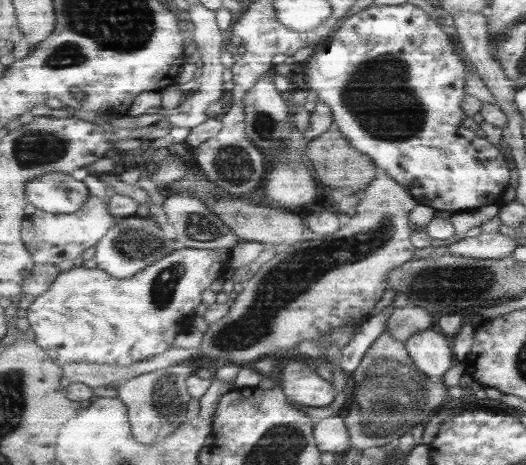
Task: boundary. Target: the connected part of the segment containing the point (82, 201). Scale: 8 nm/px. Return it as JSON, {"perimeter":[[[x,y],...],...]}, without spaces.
{"perimeter":[[[51,172],[26,183],[27,202],[41,211],[51,214],[77,213],[85,207],[90,199],[89,189],[83,181],[77,181],[71,174]]]}

